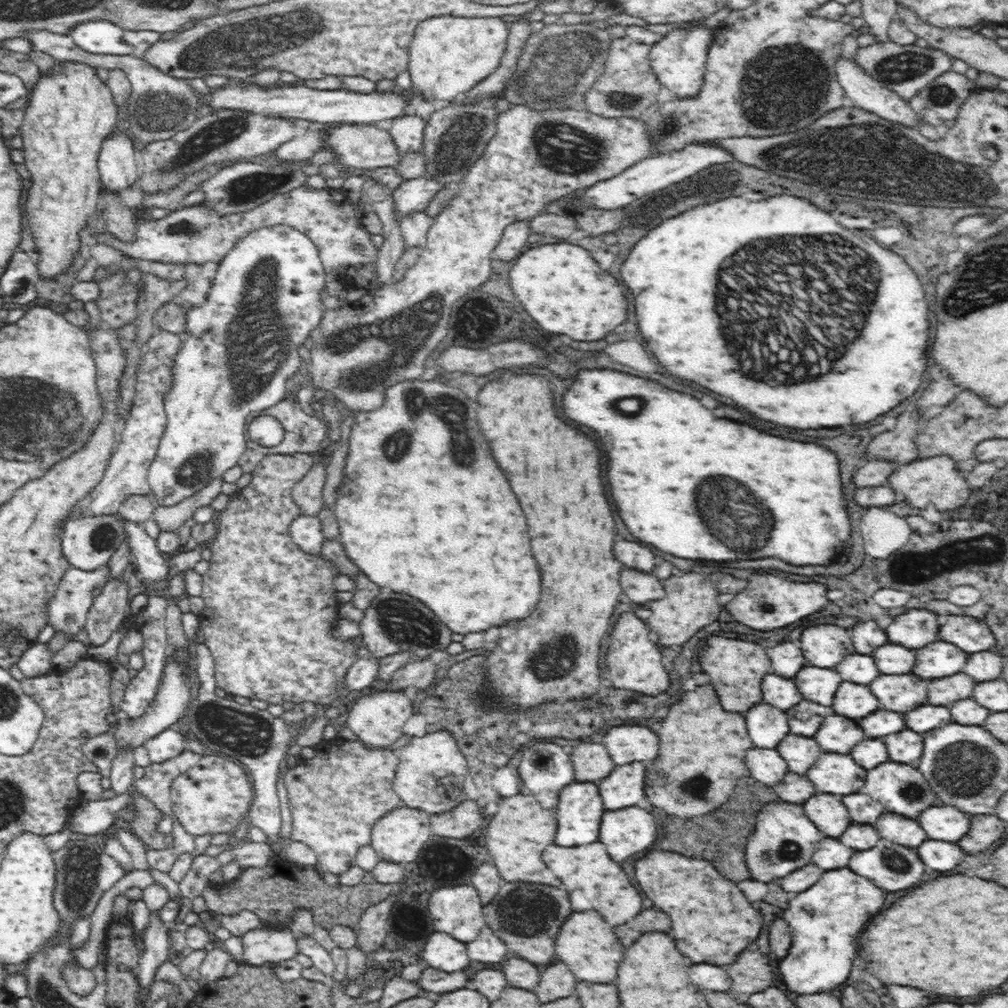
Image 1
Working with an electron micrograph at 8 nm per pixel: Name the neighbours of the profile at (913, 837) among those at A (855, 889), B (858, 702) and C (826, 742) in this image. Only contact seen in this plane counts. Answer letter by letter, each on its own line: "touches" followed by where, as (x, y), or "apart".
A: apart
B: apart
C: apart

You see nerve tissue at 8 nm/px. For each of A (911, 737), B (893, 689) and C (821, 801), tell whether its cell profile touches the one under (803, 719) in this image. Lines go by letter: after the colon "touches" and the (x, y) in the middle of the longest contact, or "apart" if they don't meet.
A: apart
B: apart
C: apart

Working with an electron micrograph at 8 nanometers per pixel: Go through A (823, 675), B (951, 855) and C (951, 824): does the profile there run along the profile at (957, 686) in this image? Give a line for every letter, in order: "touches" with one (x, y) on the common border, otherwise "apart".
A: apart
B: apart
C: apart

